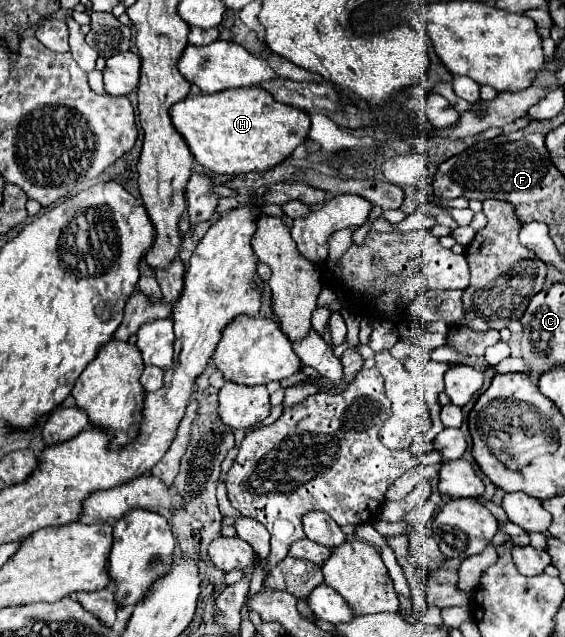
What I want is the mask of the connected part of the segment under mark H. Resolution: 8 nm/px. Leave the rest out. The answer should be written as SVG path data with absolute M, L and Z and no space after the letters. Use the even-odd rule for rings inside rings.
M245 87L245 89L227 89L211 95L195 95L195 97L185 97L183 101L175 103L169 109L173 127L179 131L179 135L185 139L189 151L193 153L195 161L209 169L211 173L221 173L221 175L241 175L241 173L251 173L251 171L267 171L281 161L285 161L297 145L301 145L307 137L309 131L309 117L307 113L287 107L279 101L275 101L265 89L261 87Z

